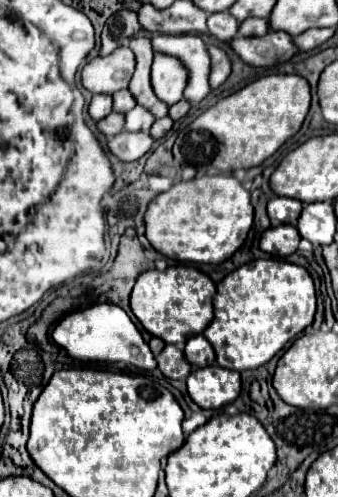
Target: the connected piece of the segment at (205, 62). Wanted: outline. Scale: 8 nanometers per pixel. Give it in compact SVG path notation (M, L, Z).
M155 35L151 43L155 51L165 51L167 55L181 59L189 69L189 83L185 87L185 99L189 99L189 103L195 105L209 95L211 57L199 35Z

